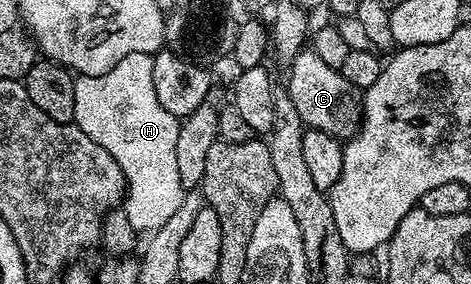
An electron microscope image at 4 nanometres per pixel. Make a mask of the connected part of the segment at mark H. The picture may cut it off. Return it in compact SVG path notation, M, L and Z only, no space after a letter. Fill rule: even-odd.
M128 53L119 63L113 64L103 75L86 75L82 73L75 78L76 109L74 123L96 145L104 145L112 157L116 157L116 165L126 178L126 198L124 210L128 213L128 221L139 233L159 231L166 223L175 218L174 215L182 207L182 198L188 195L187 188L180 185L180 168L176 166L176 141L178 140L179 116L168 113L160 105L156 97L156 85L152 85L152 65L154 55L148 53Z

